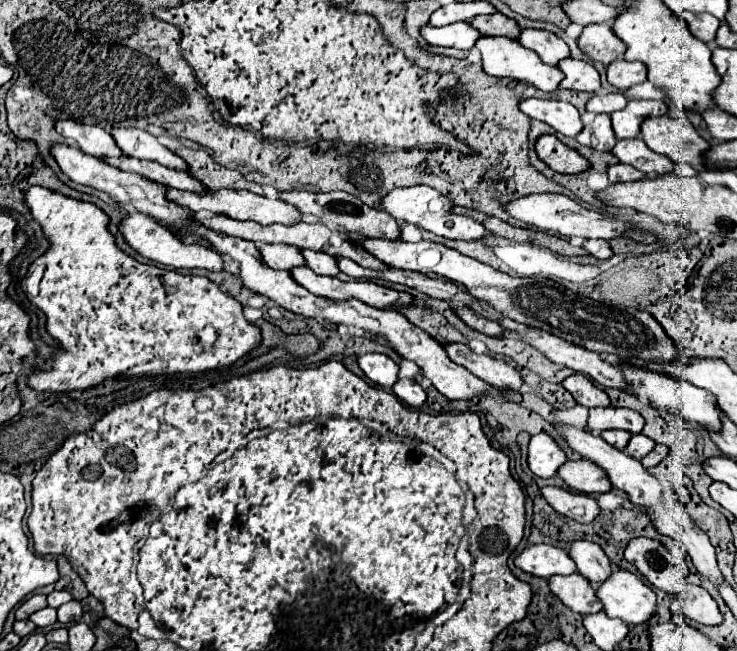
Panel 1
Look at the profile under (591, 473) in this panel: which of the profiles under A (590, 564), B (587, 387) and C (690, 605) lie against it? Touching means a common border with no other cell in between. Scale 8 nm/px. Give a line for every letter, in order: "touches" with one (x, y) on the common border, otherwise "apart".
A: apart
B: apart
C: apart

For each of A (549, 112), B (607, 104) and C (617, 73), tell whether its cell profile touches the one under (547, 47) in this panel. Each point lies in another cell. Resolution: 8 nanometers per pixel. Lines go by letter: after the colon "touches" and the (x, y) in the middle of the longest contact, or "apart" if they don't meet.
A: apart
B: apart
C: apart

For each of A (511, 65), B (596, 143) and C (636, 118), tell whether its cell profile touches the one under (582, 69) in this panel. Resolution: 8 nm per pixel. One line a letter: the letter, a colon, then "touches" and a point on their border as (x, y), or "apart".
A: touches (562, 75)
B: apart
C: apart

